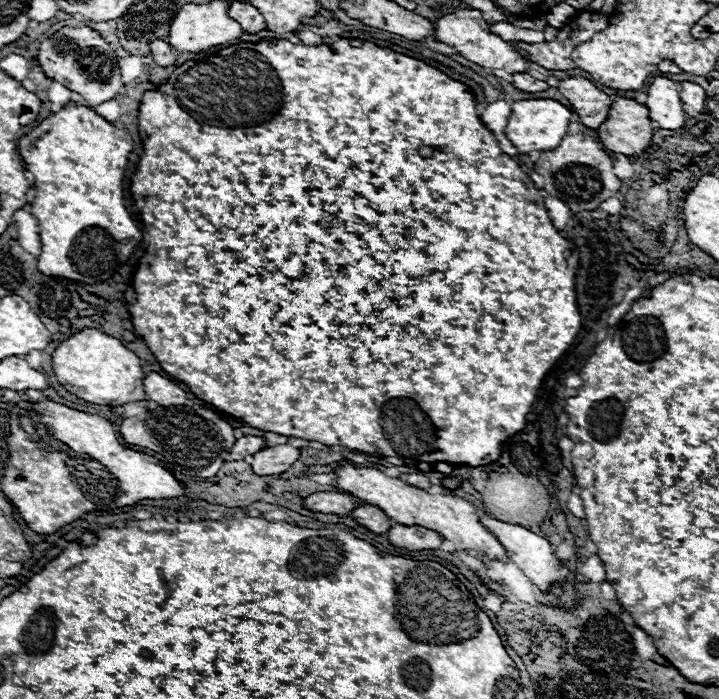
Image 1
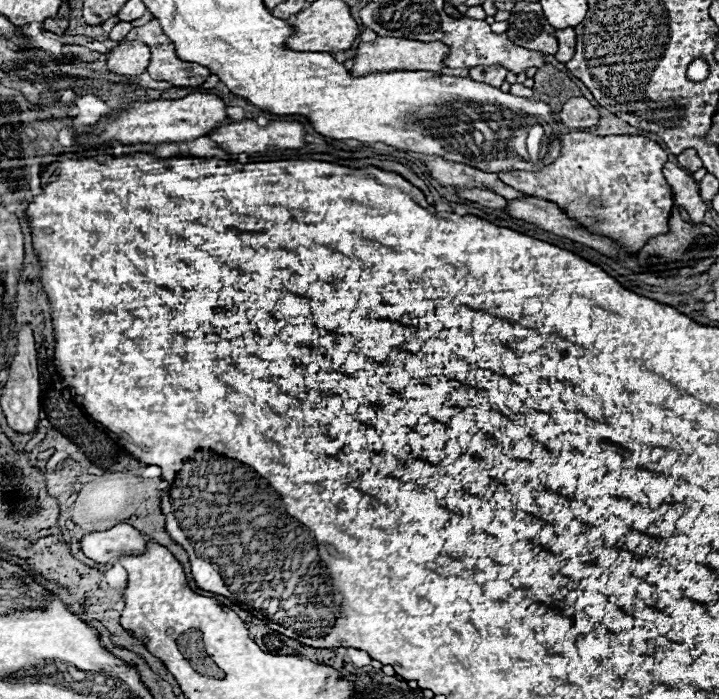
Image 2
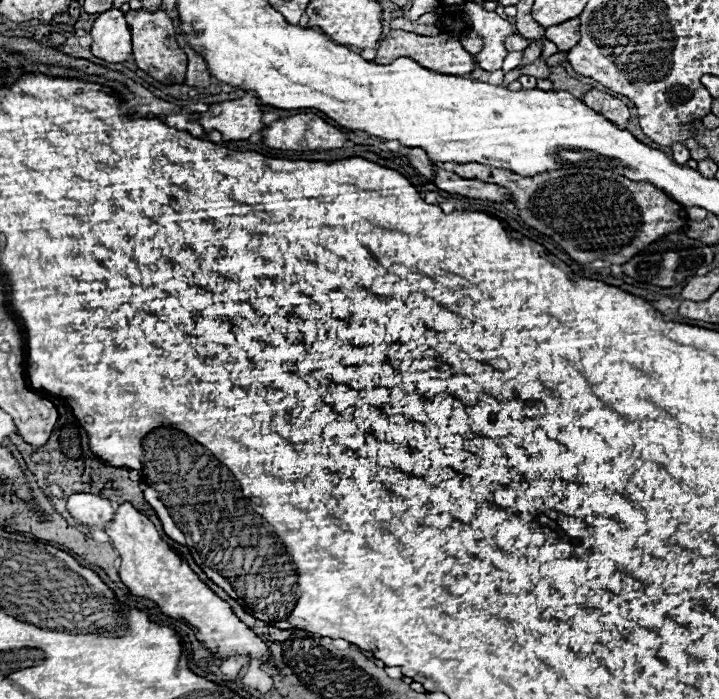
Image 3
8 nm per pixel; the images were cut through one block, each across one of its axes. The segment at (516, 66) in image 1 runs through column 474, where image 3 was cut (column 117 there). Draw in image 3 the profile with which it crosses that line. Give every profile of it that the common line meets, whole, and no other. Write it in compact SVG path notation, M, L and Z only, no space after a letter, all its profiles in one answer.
M116 8L98 16L92 26L92 54L106 62L126 62L132 58L130 30L124 14Z

